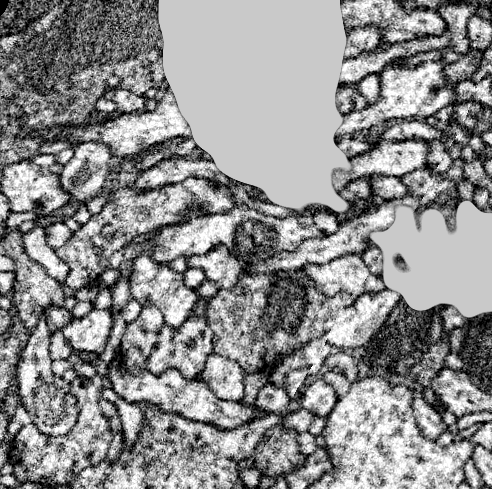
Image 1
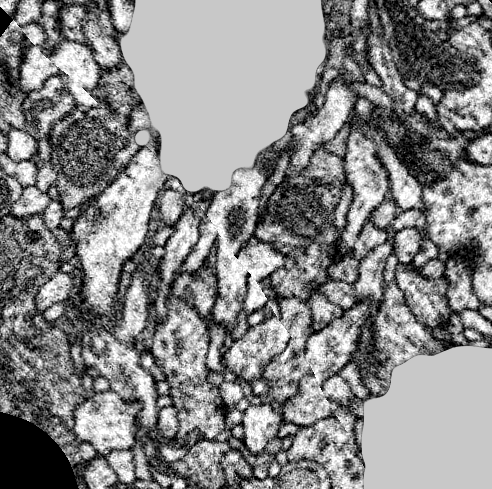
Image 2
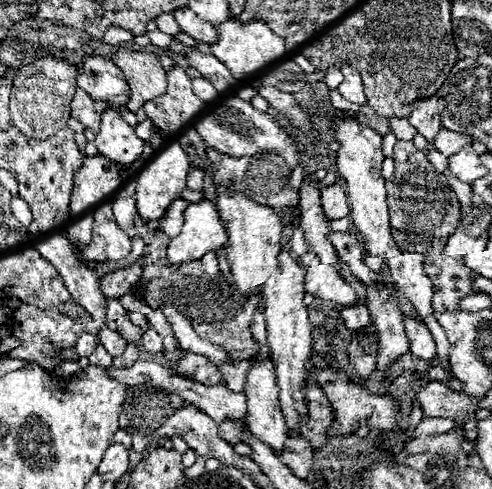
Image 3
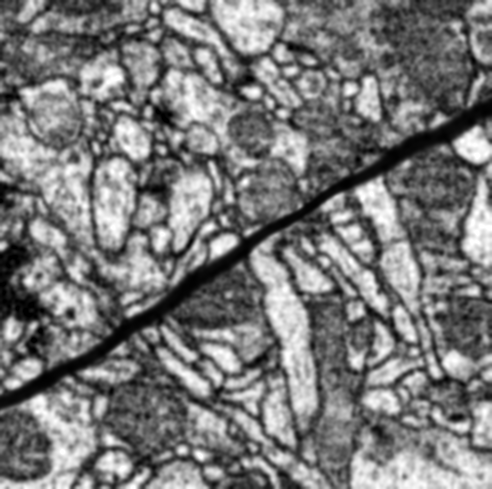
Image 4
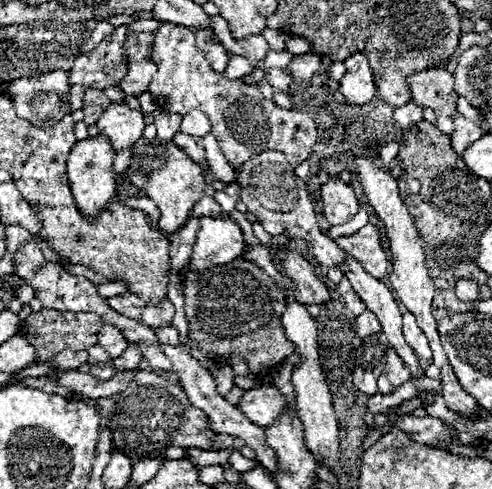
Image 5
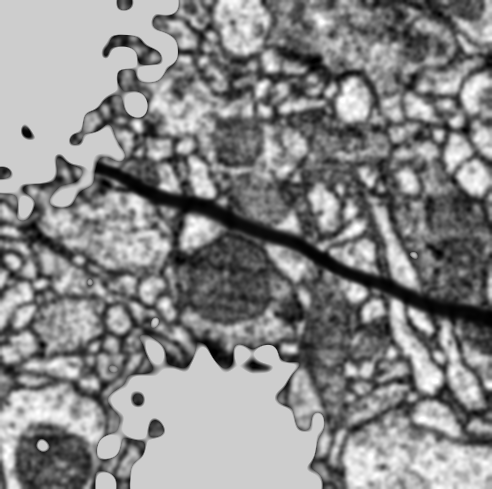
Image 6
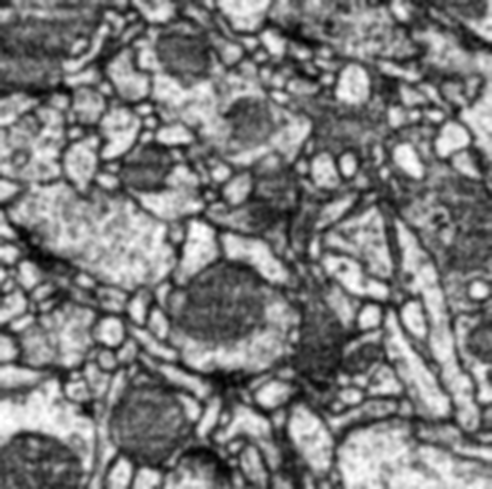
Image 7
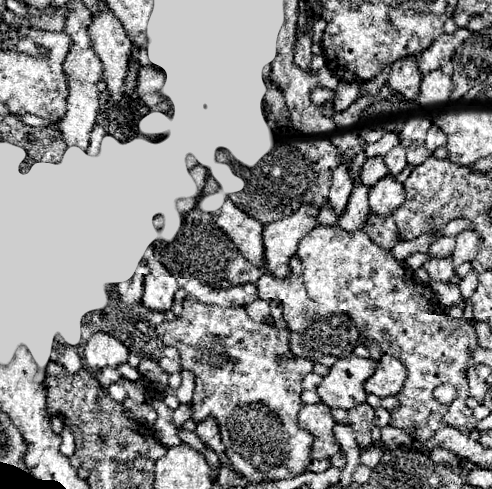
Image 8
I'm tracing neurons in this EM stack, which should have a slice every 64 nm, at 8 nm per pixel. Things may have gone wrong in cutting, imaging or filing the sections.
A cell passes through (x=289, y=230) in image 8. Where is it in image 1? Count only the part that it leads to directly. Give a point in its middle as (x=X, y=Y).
(x=220, y=266)

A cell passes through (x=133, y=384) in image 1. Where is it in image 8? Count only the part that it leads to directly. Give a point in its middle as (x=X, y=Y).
(x=388, y=378)

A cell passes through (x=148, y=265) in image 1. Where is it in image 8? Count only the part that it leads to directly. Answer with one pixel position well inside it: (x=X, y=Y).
(x=322, y=332)

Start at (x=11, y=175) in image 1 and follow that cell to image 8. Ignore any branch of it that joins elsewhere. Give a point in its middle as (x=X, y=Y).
(x=182, y=477)

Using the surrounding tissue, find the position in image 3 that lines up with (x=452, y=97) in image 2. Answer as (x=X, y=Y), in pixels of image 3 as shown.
(x=170, y=480)

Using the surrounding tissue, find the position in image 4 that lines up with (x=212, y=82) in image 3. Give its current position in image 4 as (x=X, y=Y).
(x=209, y=55)

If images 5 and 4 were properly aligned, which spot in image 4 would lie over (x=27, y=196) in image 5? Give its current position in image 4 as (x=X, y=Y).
(x=53, y=213)

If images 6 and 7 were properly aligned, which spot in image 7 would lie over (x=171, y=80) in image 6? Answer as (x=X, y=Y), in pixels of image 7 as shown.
(x=177, y=59)

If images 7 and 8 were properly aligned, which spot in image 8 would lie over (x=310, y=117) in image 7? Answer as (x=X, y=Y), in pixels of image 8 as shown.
(x=155, y=336)

